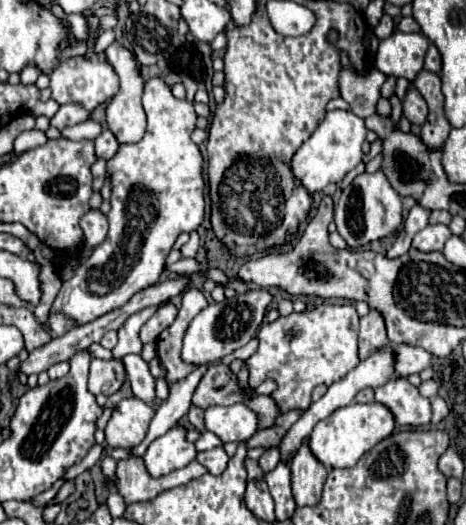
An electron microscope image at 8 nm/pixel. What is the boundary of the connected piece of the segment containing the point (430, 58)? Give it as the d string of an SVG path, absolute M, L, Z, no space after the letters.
M430 44L430 46L428 46L428 54L426 54L426 58L424 58L424 68L426 68L426 70L430 70L430 72L440 72L440 68L442 68L440 52L436 50L436 46L434 46L434 44Z

